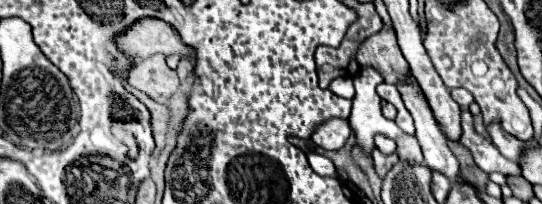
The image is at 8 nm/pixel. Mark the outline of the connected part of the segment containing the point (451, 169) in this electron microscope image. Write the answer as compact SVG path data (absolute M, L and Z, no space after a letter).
M410 76L408 84L398 86L398 90L404 98L406 108L410 110L410 114L414 118L416 138L422 146L426 166L434 168L438 172L444 172L444 176L448 176L450 180L462 180L460 174L458 174L458 160L450 152L450 148L446 144L446 136L438 128L438 124L432 116L432 110L428 108L424 96L420 94L420 88L418 88L416 80Z

